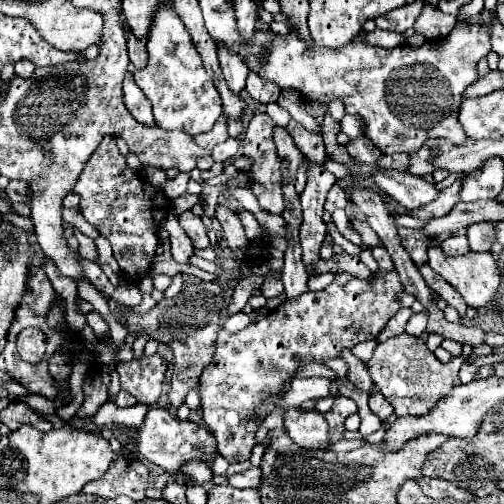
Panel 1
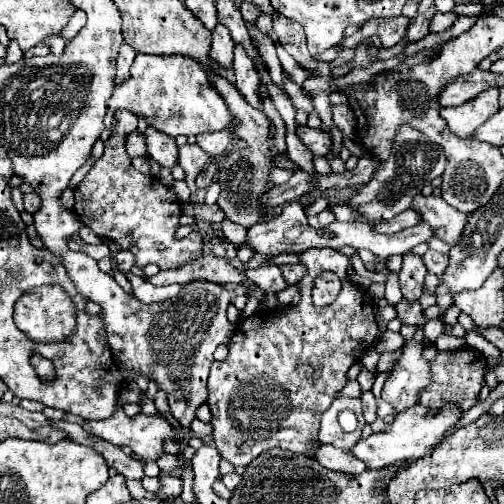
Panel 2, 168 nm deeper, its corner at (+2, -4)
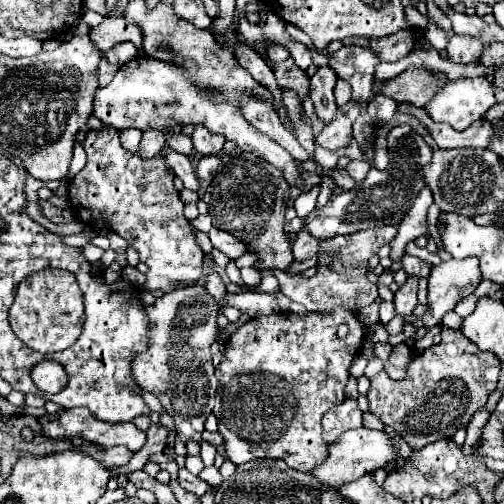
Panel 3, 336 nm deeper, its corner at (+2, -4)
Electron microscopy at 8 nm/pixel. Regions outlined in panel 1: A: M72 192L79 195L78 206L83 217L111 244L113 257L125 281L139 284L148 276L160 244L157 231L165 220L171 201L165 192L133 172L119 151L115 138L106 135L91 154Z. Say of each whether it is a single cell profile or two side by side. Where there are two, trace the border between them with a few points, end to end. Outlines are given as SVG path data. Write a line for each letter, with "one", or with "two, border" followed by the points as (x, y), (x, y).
A: one

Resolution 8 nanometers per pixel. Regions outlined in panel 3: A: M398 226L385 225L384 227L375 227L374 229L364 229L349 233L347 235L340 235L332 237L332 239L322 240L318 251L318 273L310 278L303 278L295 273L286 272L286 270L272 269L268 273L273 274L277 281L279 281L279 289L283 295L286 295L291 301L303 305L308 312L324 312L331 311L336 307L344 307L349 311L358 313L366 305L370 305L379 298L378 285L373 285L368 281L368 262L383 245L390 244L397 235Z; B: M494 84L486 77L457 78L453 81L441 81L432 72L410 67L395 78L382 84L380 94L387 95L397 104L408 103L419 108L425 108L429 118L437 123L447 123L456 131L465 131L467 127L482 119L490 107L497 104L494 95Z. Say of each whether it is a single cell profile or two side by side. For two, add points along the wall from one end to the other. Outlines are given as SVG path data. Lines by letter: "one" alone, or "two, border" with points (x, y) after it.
A: one
B: two, border (448, 81), (436, 94), (425, 107)

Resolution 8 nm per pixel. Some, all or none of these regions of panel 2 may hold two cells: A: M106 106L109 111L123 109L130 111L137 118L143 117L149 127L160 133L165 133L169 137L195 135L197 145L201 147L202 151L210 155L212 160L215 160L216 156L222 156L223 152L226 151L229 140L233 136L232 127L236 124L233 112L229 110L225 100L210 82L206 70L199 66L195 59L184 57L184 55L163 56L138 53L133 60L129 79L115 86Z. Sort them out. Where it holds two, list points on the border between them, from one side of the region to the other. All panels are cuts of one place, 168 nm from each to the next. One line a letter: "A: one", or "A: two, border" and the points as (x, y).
A: two, border (230, 131), (228, 129), (221, 129), (199, 133), (196, 136)

